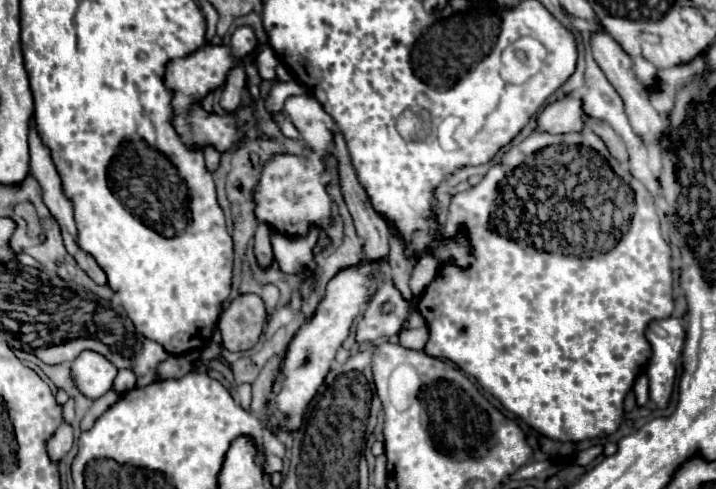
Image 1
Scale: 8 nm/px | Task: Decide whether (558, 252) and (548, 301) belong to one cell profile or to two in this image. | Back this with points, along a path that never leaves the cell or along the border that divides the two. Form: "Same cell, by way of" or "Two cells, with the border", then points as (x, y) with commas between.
Same cell, by way of (550, 294)

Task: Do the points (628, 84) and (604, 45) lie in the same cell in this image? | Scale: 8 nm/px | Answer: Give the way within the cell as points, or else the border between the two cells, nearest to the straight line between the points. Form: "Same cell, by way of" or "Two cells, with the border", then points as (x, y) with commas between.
Same cell, by way of (627, 83)

